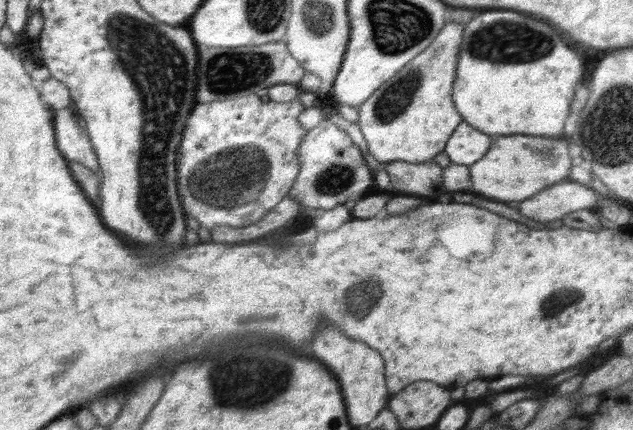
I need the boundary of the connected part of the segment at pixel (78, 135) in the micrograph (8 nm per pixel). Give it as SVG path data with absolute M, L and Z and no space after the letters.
M72 104L56 112L56 137L61 152L72 162L89 167L99 175L100 165L88 133L79 127L78 115Z

